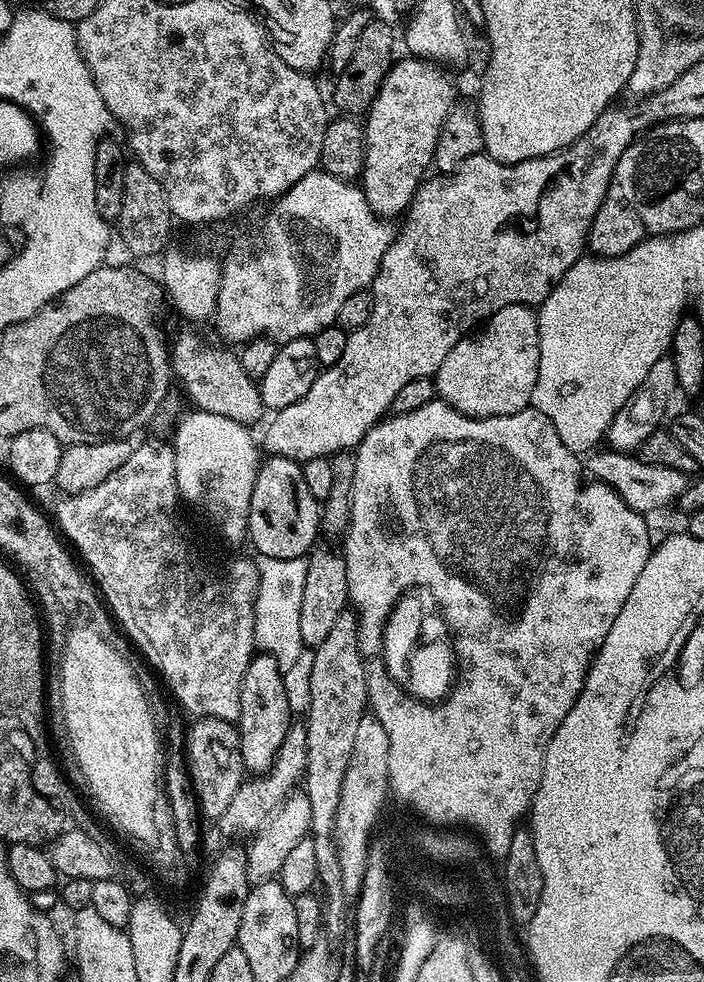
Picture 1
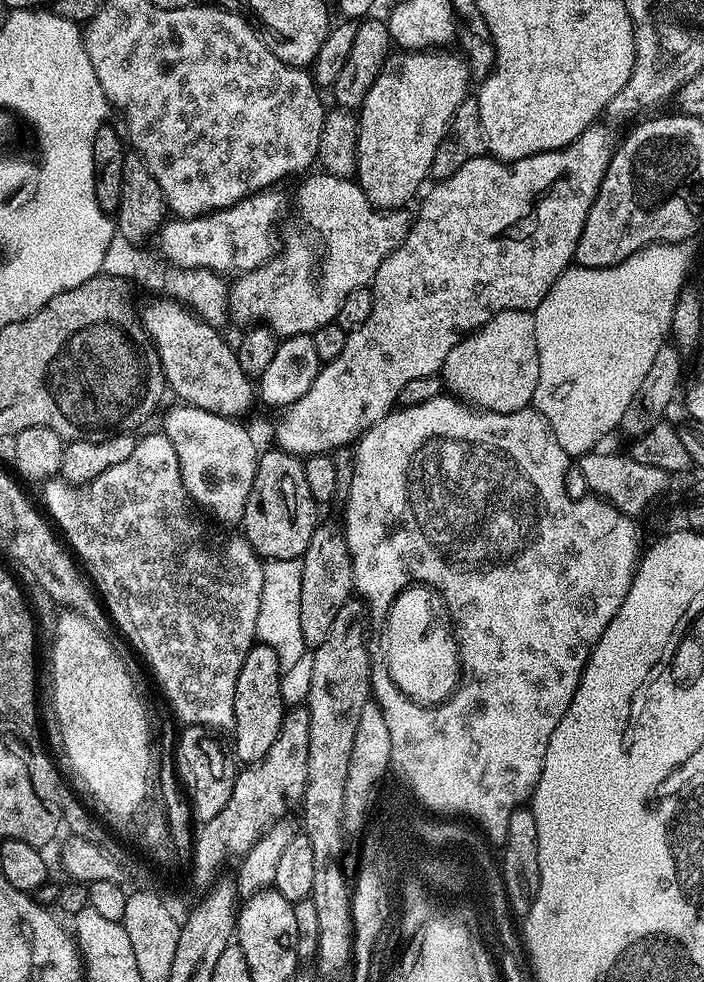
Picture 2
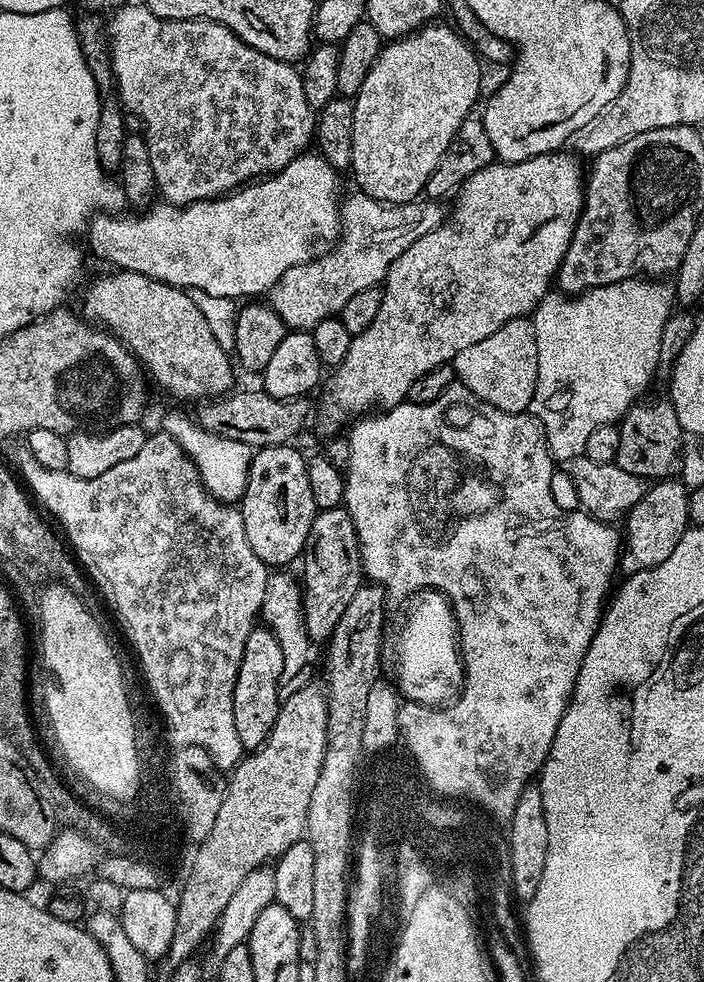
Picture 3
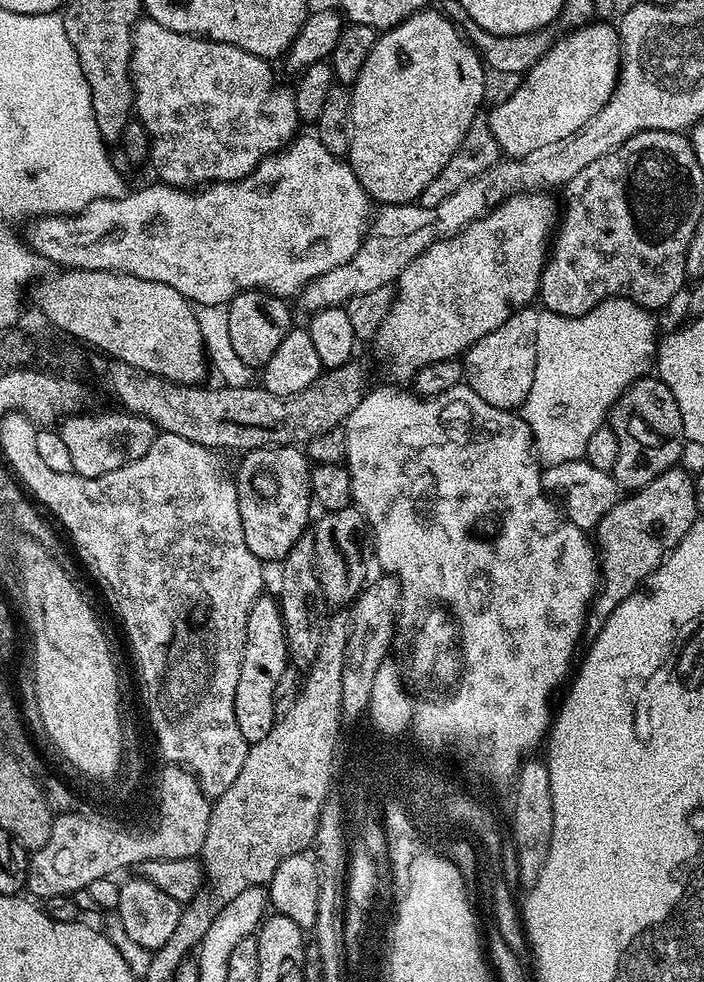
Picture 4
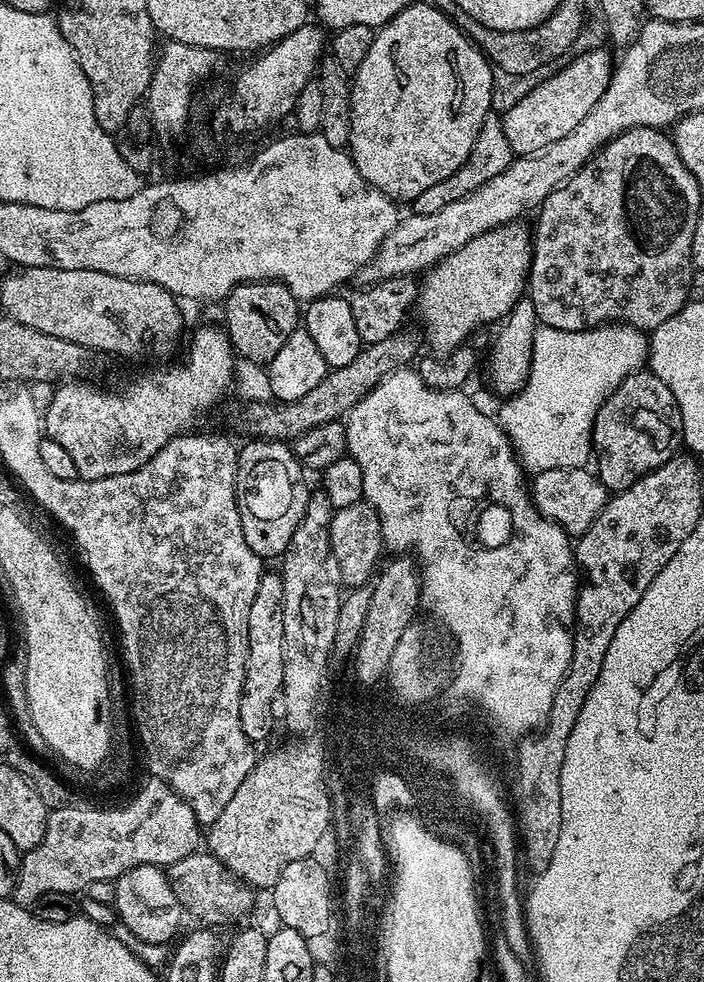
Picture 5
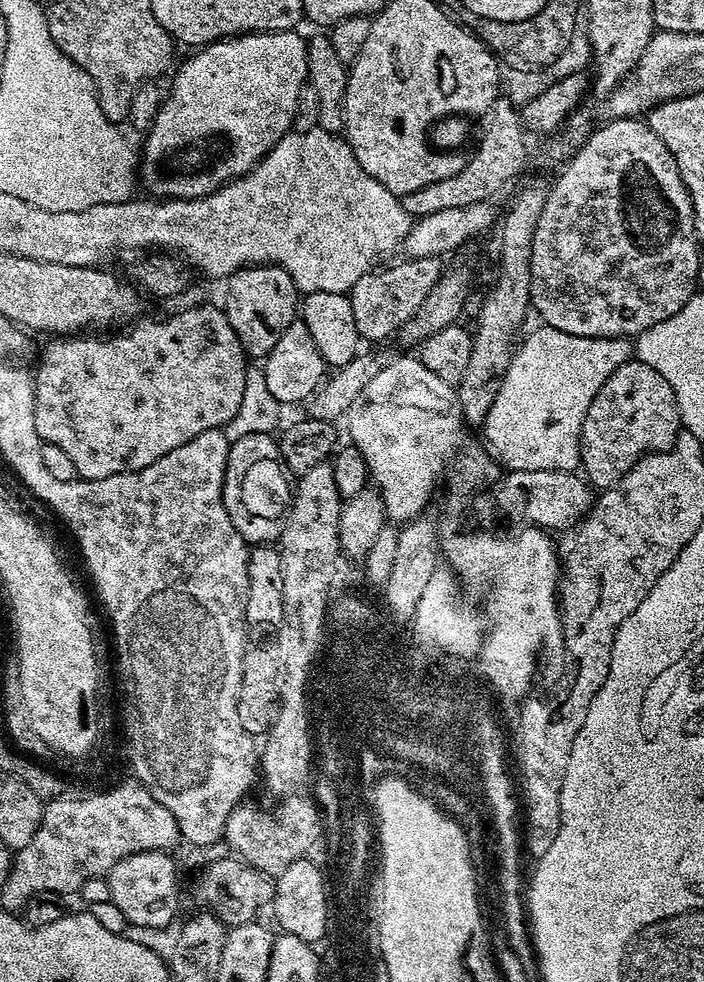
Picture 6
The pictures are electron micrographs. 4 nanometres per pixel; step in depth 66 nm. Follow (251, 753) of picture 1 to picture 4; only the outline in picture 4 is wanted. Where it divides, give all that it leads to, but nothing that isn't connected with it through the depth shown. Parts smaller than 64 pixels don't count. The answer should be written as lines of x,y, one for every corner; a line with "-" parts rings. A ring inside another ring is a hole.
261,594
256,599
254,606
250,606
250,618
246,618
246,646
242,654
242,666
238,674
238,690
234,694
234,718
238,722
238,730
242,730
242,738
246,742
262,742
266,734
276,724
278,708
276,712
276,680
284,676
284,671
290,667
290,653
288,651
288,635
284,629
284,616
280,613
280,606
275,595

